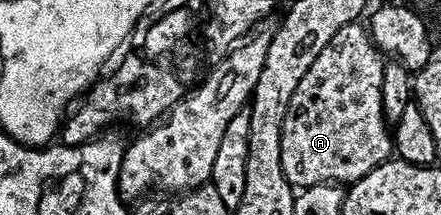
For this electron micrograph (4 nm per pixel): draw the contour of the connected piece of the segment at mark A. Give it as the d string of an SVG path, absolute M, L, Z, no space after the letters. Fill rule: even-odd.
M359 21L338 28L330 44L318 52L318 60L310 64L294 96L290 96L290 108L282 124L282 172L293 188L317 186L323 182L351 184L393 157L394 134L382 108L385 61L385 55L372 43L367 25Z

